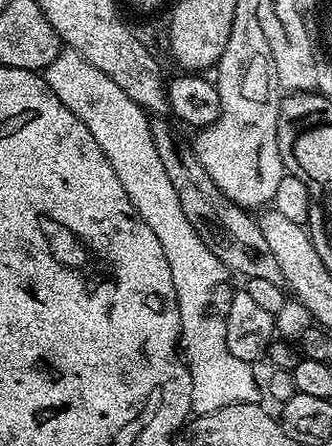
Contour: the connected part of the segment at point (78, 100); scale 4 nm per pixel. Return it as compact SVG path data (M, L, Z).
M60 53L42 76L49 89L61 97L61 105L93 133L93 141L101 145L101 153L105 153L109 165L113 165L113 173L117 173L133 209L137 209L141 221L153 229L165 253L165 261L169 261L169 273L173 273L173 289L177 293L181 358L191 378L192 412L204 415L217 413L217 409L225 409L225 405L259 403L261 383L255 380L256 368L229 353L229 345L225 345L225 318L211 310L213 289L228 282L229 270L201 241L185 217L180 198L161 165L147 112L125 94L125 89L121 89L113 77L105 77L97 65L89 65L80 55Z

